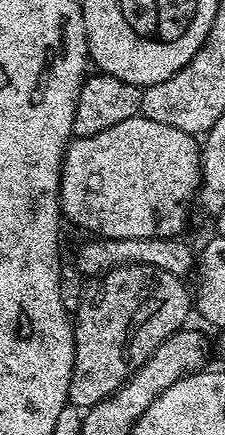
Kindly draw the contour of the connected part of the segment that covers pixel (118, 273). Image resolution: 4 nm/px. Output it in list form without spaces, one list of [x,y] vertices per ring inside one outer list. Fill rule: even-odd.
[[[124,264],[122,267],[114,267],[107,271],[97,280],[98,283],[86,296],[82,299],[82,304],[78,307],[78,319],[73,320],[72,326],[74,328],[74,372],[70,378],[68,385],[68,403],[71,407],[79,409],[89,409],[95,407],[100,401],[104,401],[114,391],[119,391],[127,381],[130,380],[136,372],[144,365],[144,361],[148,361],[148,357],[152,357],[152,353],[160,344],[168,337],[175,335],[177,331],[183,330],[187,326],[186,318],[189,317],[190,311],[192,315],[192,291],[189,286],[185,287],[183,280],[172,273],[165,272],[164,269],[154,268],[148,264]]]

